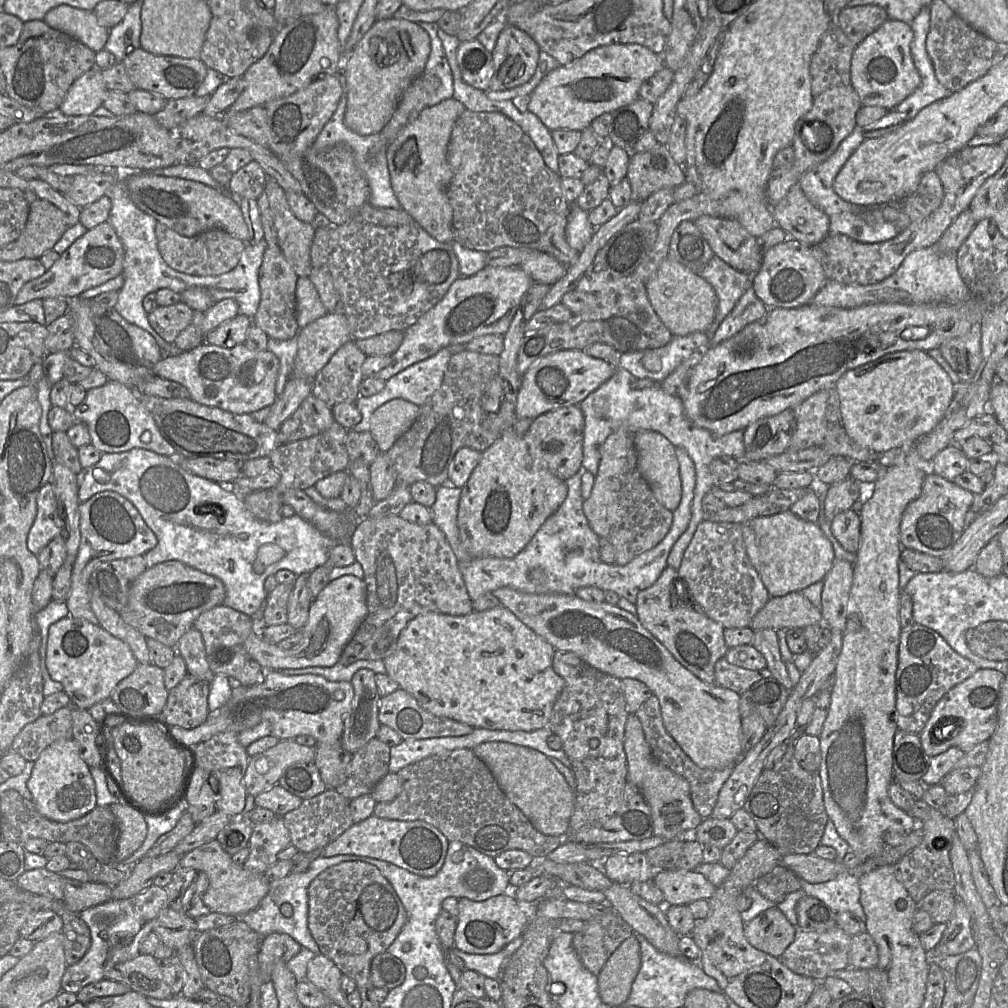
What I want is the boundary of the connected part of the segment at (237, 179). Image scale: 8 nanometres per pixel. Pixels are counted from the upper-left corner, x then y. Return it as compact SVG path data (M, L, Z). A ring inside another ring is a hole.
M252 160L233 174L228 191L247 199L257 199L265 190L266 174L260 165Z

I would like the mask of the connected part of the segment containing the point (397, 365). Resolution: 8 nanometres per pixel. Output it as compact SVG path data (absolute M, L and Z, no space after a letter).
M486 266L472 276L459 277L434 307L404 330L403 342L391 355L390 364L375 378L387 381L408 366L450 345L466 345L473 338L486 334L504 335L532 283L533 280L520 266Z

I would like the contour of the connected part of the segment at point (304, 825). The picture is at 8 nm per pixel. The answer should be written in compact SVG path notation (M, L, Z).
M326 789L319 795L304 799L297 809L283 816L285 826L290 833L291 844L302 853L323 850L354 824L350 801L335 789Z

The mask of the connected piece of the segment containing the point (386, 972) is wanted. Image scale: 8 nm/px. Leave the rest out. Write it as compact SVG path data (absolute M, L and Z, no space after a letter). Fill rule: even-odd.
M388 951L376 955L370 966L370 981L374 988L388 991L401 985L406 976L403 962Z

